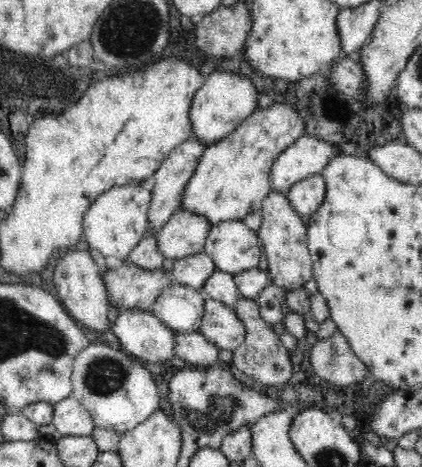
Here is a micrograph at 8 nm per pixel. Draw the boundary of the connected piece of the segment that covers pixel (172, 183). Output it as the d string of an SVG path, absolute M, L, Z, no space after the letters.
M190 138L172 151L153 174L155 186L147 212L147 229L158 233L178 209L183 188L195 170L196 160L208 148L203 142Z

